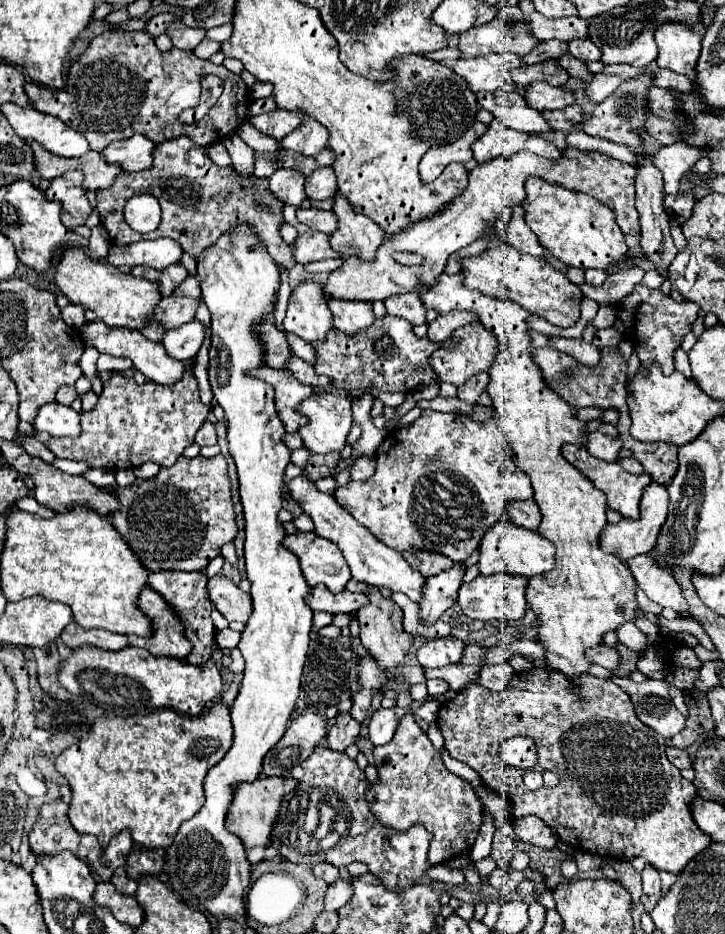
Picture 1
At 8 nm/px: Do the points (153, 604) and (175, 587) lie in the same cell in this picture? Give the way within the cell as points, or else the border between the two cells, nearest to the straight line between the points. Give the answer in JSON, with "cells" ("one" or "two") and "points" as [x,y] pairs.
{"cells":"two","points":[[147,585],[164,598],[170,609],[178,616],[179,623],[182,623],[183,626],[183,637],[186,637],[187,641],[191,642],[191,645]]}

